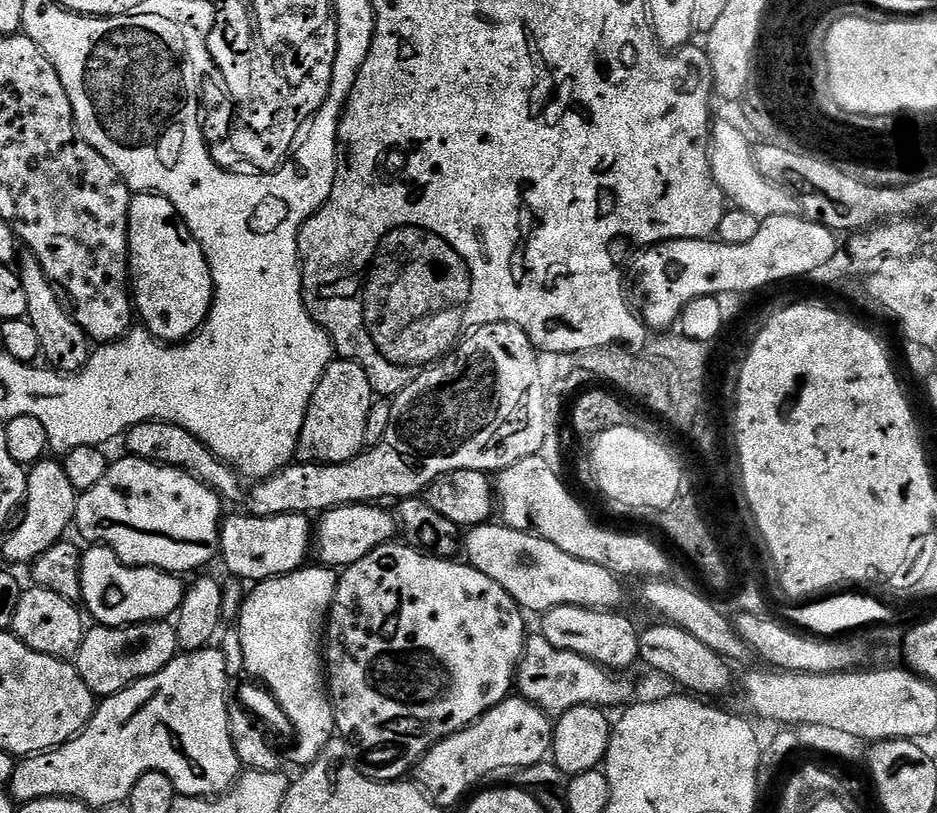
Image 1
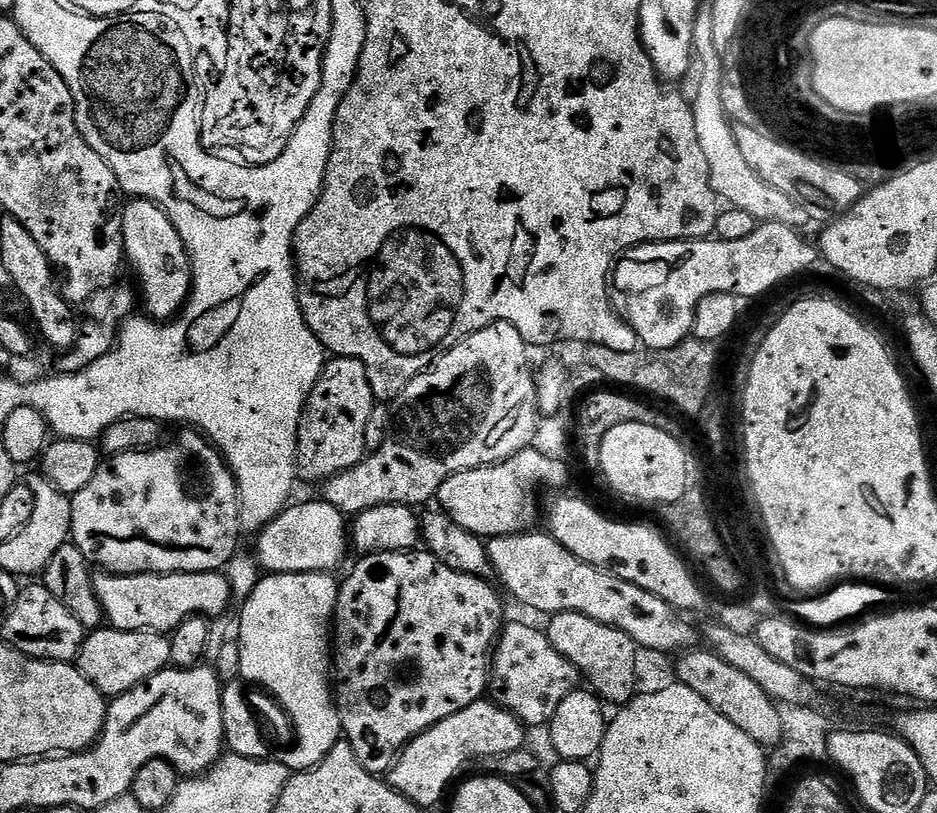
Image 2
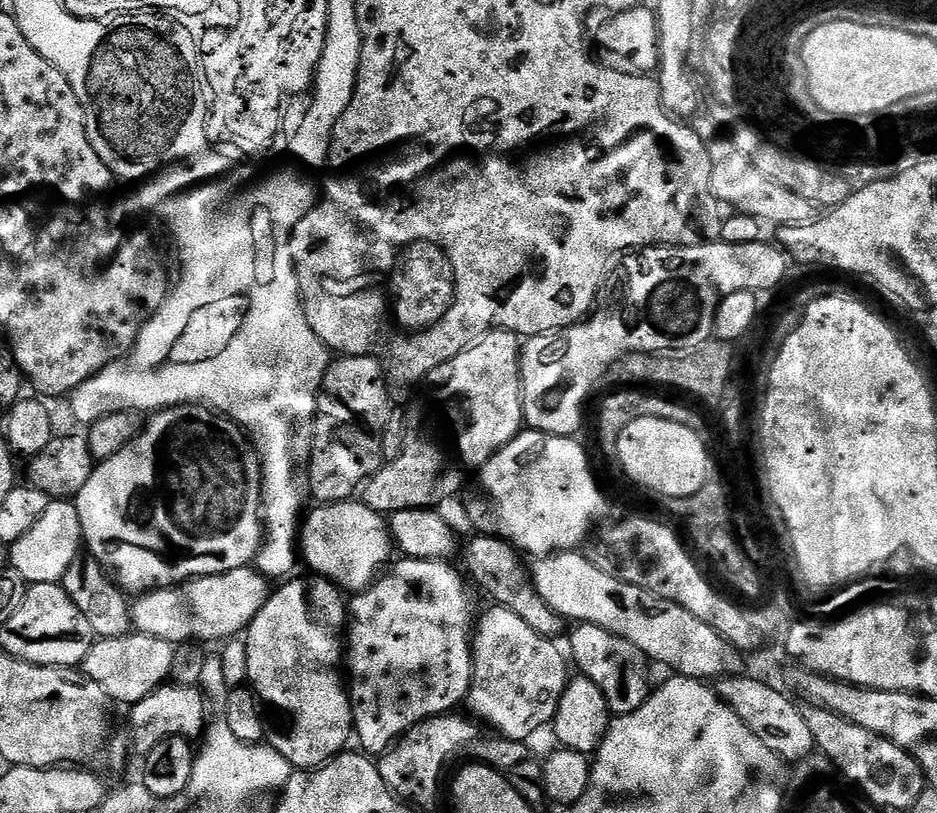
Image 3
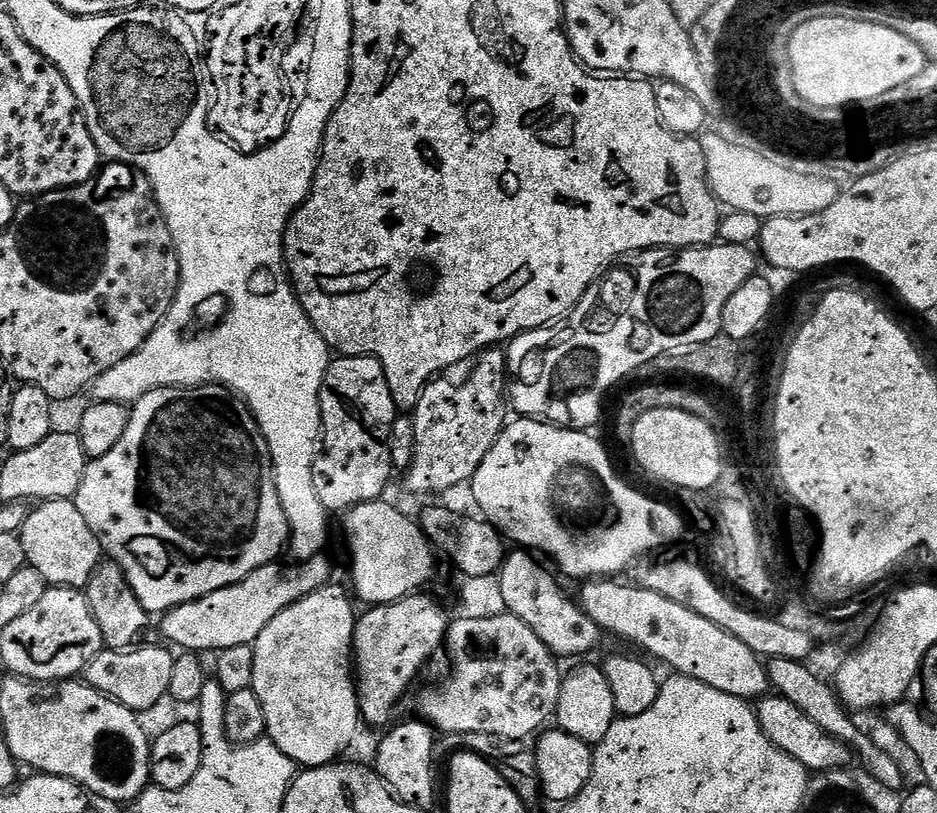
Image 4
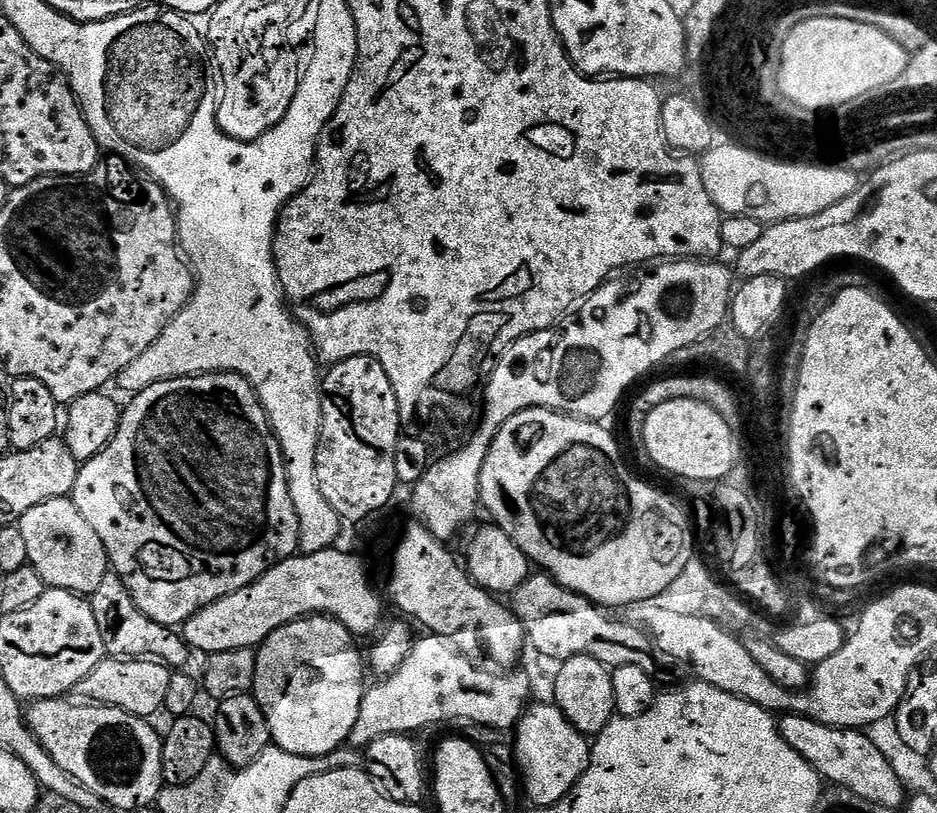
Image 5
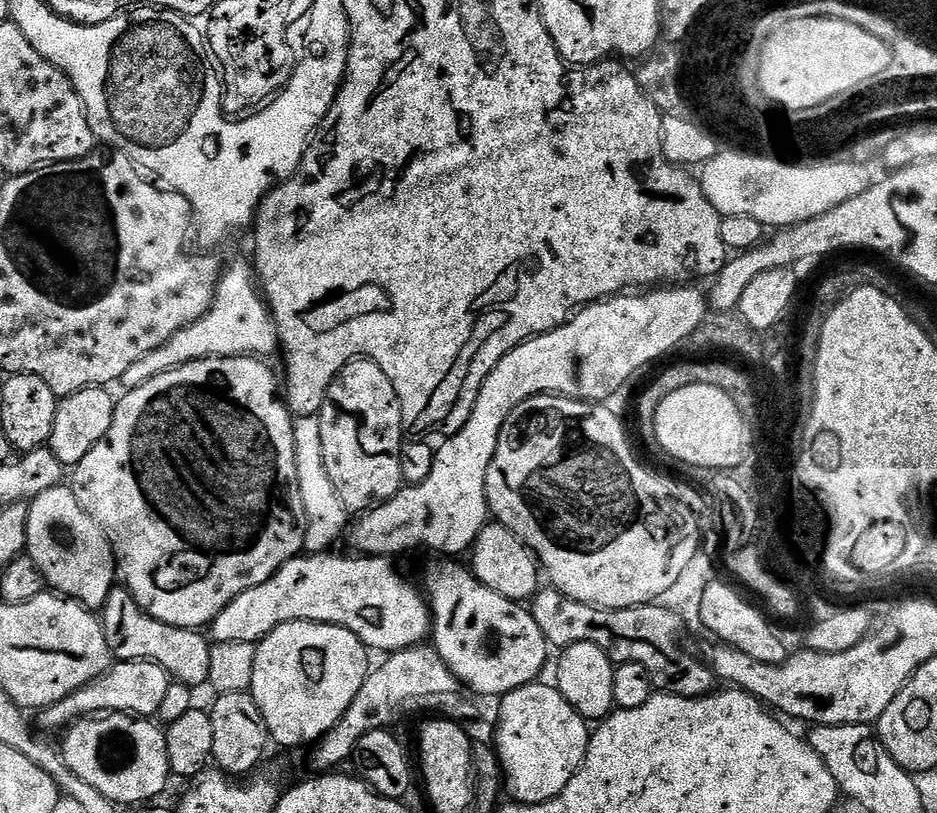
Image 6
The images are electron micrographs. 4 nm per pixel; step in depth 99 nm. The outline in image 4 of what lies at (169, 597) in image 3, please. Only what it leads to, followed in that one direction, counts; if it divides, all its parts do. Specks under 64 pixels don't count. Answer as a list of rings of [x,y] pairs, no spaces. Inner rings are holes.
[[[321,554],[303,562],[262,566],[234,586],[214,590],[214,594],[206,594],[195,602],[186,602],[163,613],[160,632],[169,640],[169,645],[177,644],[188,654],[215,654],[230,646],[253,645],[258,634],[262,634],[266,625],[274,622],[282,610],[294,606],[294,602],[314,594],[331,581],[328,579],[332,576],[332,564],[326,557]]]

